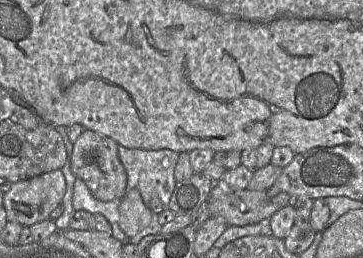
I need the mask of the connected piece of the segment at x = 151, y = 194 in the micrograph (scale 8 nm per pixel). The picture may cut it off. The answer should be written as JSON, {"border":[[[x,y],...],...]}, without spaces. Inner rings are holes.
{"border":[[[119,145],[118,156],[127,172],[127,190],[138,189],[147,207],[151,208],[152,198],[159,198],[163,205],[168,208],[171,194],[176,185],[174,169],[179,153],[170,149],[143,150]],[[165,157],[169,159],[169,166],[164,168],[161,161]]]}

